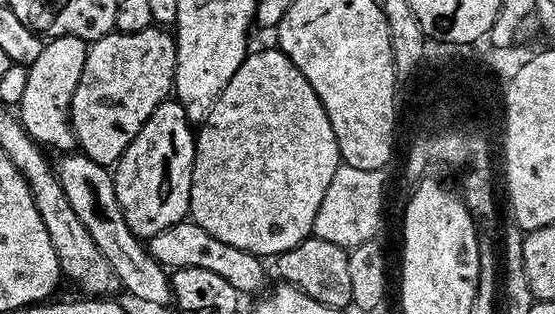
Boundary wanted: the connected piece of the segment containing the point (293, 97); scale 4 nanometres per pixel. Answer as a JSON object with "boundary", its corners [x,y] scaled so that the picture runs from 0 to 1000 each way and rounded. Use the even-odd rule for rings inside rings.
{"boundary":[[[499,153],[465,159],[459,172],[458,162],[445,169],[443,185],[425,229],[425,242],[418,242],[418,255],[411,255],[411,268],[404,280],[404,293],[396,293],[389,331],[382,331],[369,389],[355,404],[350,446],[350,532],[346,535],[346,599],[342,602],[341,704],[360,713],[360,726],[368,726],[368,739],[389,752],[389,764],[404,764],[404,777],[418,777],[418,790],[440,790],[447,803],[467,815],[510,809],[519,803],[519,790],[533,790],[533,777],[541,777],[548,761],[560,755],[578,640],[584,637],[584,618],[591,608],[598,561],[604,561],[611,525],[605,420],[598,420],[591,357],[584,357],[584,331],[569,306],[562,268],[555,268],[555,255],[548,255],[541,217],[533,217],[533,204],[526,204],[521,178],[510,172]]]}

